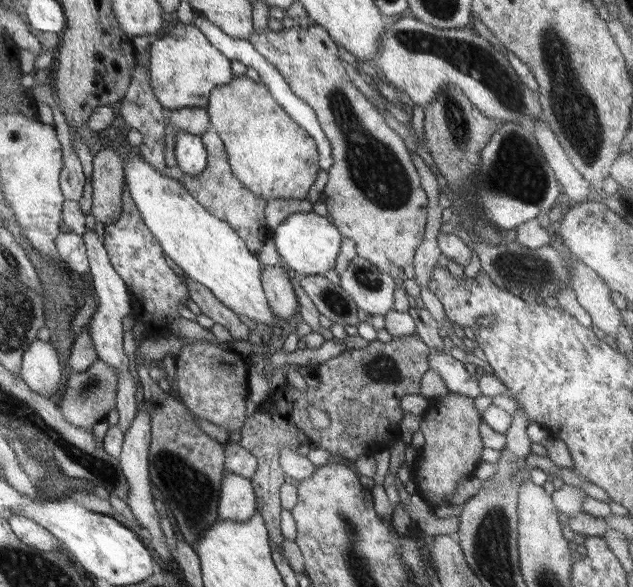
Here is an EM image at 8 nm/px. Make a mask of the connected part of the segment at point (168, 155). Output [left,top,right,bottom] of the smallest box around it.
[163,108,210,166]

